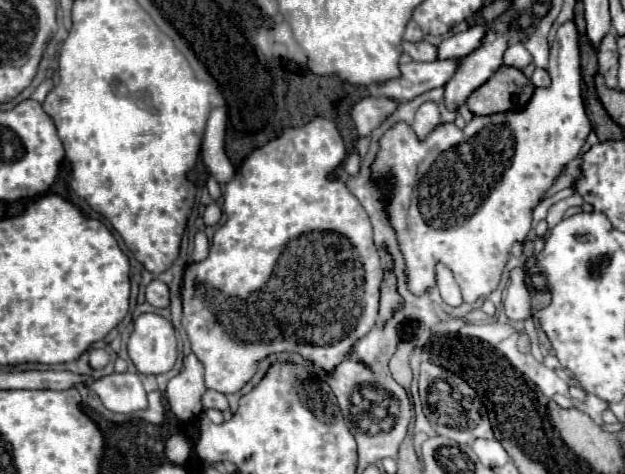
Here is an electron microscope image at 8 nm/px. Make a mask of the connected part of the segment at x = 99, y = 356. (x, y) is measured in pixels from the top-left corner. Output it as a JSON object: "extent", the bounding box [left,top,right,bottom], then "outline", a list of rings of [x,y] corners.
{"extent":[90,350,110,368],"outline":[[[94,350],[92,354],[90,354],[90,364],[92,364],[92,368],[104,368],[106,364],[108,364],[108,360],[110,360],[110,356],[108,356],[108,352],[106,350]]]}

